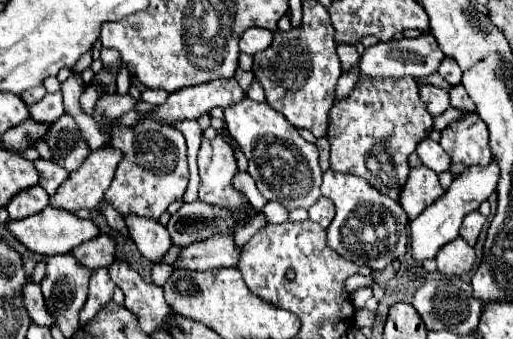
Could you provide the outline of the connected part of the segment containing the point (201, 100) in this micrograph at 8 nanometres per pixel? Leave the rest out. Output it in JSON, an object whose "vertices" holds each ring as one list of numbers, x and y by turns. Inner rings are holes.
{"vertices":[[213,79,213,83,201,83,201,87,173,91,173,95,151,113,151,119,161,123,199,119,203,113,209,113,209,109,229,107,243,97,245,91,235,79]]}

